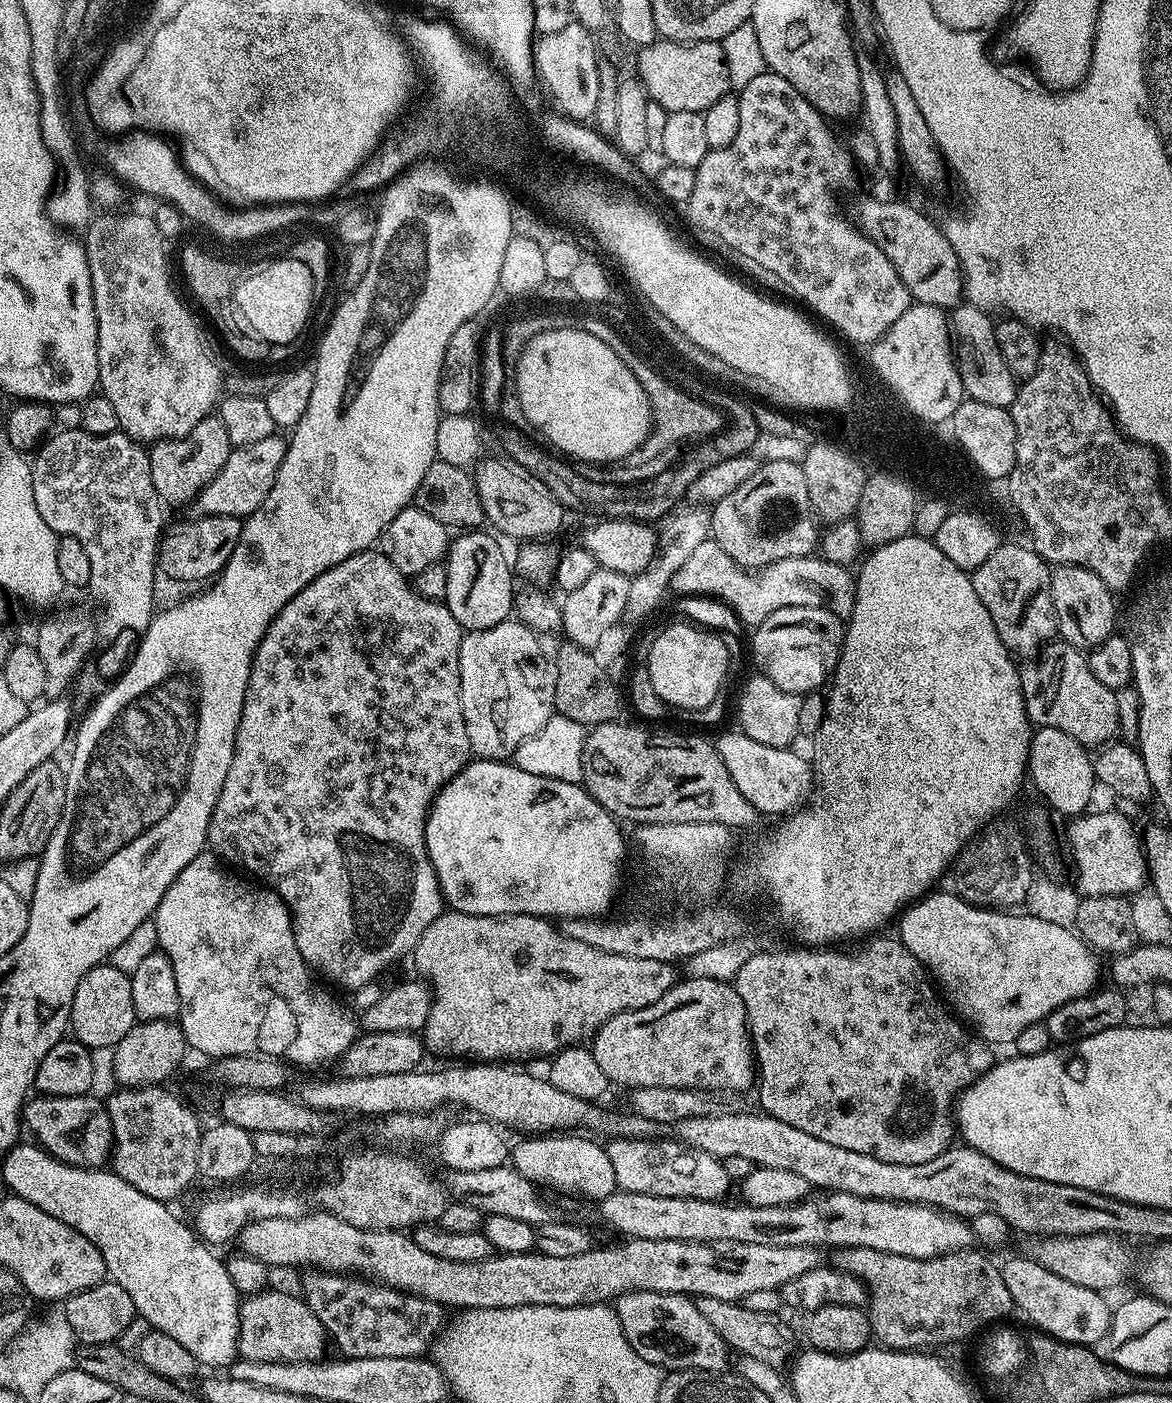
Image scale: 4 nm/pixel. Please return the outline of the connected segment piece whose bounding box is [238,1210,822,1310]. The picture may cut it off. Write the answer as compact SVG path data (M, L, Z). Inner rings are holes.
M323 1210L315 1211L305 1211L298 1218L262 1218L262 1222L250 1222L250 1226L240 1231L239 1251L245 1256L258 1258L258 1262L269 1266L290 1266L297 1270L315 1266L326 1272L355 1274L375 1280L388 1288L397 1288L399 1292L411 1292L414 1296L434 1300L448 1310L514 1306L573 1308L579 1304L608 1304L624 1292L673 1292L689 1298L705 1296L742 1302L746 1294L754 1294L754 1290L781 1289L786 1282L819 1268L822 1264L819 1247L631 1238L613 1248L593 1246L586 1254L577 1254L575 1258L550 1258L533 1250L522 1254L493 1254L482 1262L450 1262L450 1258L434 1258L434 1254L426 1254L426 1250L422 1250L422 1246L418 1246L418 1242L414 1242L411 1235L403 1231L362 1230L358 1226L350 1226L350 1222L342 1222L342 1218L334 1214Z

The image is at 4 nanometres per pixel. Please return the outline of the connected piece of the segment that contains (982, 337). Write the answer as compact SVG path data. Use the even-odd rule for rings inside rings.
M961 302L951 309L950 328L954 333L954 359L960 370L965 397L969 400L986 402L986 406L1002 406L1003 408L1011 409L1016 397L1018 381L1006 366L1006 362L996 345L996 326L993 317L987 312L982 312L978 306Z

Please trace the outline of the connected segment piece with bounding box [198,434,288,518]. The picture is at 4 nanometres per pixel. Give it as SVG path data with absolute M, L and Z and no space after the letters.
M273 434L262 438L262 442L254 442L250 446L233 447L232 453L226 458L226 466L218 470L212 479L199 494L199 511L206 516L238 516L246 518L262 502L266 502L266 494L274 486L274 478L278 478L278 470L284 461L288 449L285 437Z

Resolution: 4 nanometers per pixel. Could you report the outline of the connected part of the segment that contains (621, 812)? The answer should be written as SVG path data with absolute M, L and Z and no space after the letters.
M613 722L611 724L595 725L585 735L584 749L582 750L582 770L584 771L583 787L587 788L588 793L606 809L606 811L615 816L617 821L633 820L633 825L642 824L681 824L690 822L691 824L725 824L728 828L739 830L739 828L752 828L759 820L762 820L761 813L756 811L742 794L738 794L738 786L734 786L734 778L726 771L726 765L722 763L722 758L718 758L718 750L711 739L703 740L700 736L675 736L672 732L651 732L648 728L639 728L636 724L620 724Z

